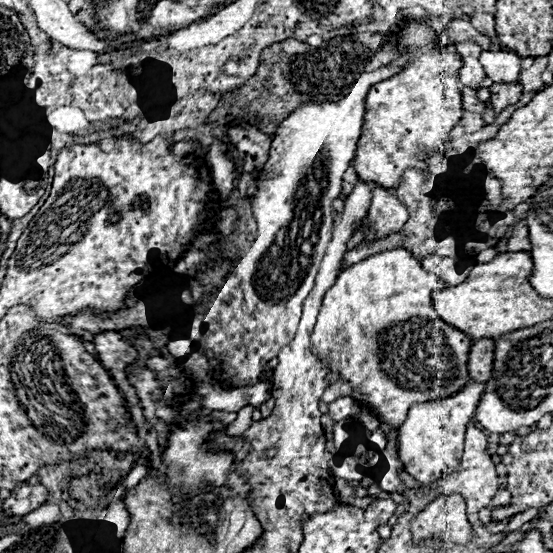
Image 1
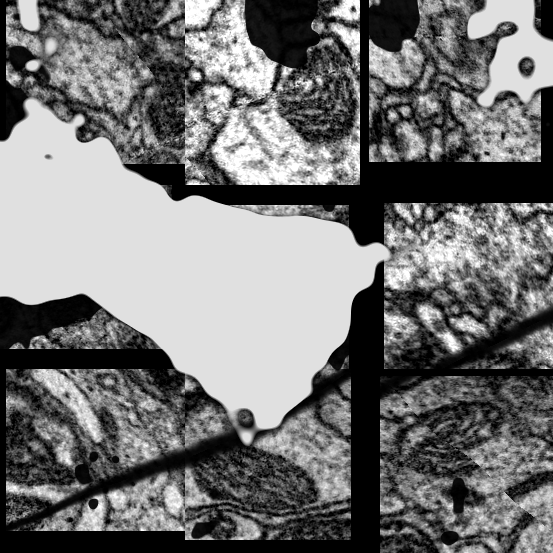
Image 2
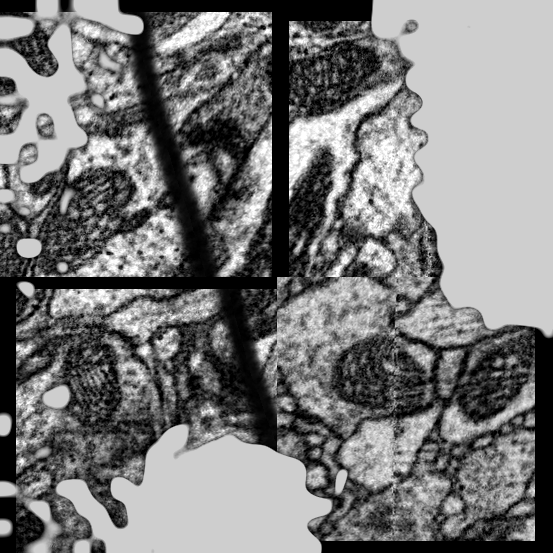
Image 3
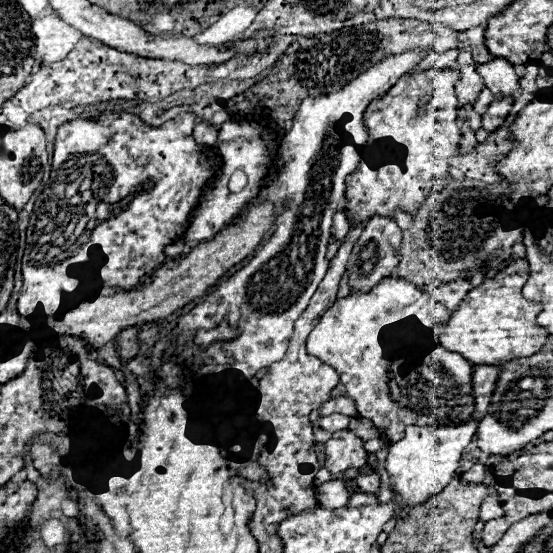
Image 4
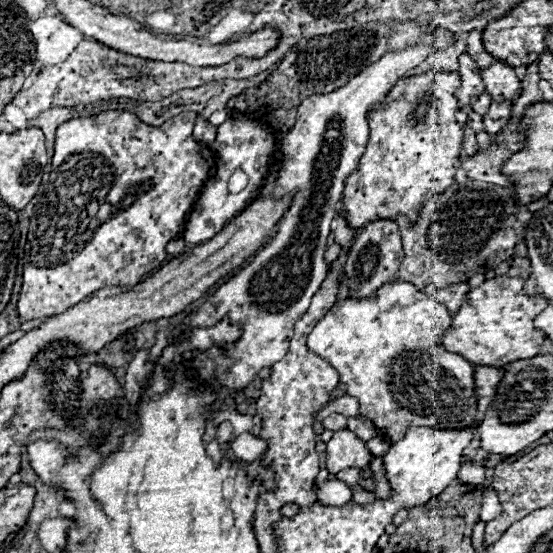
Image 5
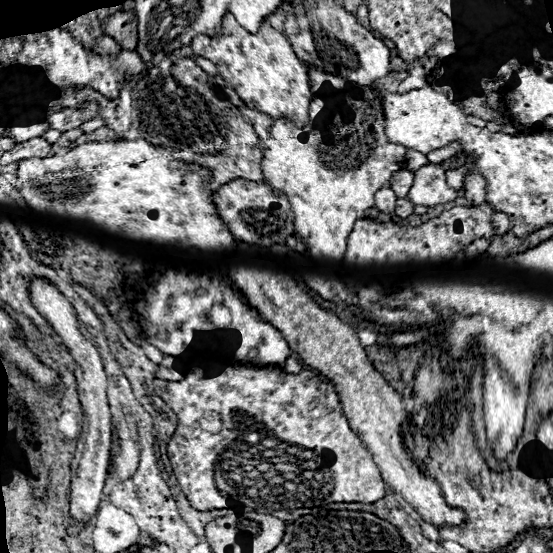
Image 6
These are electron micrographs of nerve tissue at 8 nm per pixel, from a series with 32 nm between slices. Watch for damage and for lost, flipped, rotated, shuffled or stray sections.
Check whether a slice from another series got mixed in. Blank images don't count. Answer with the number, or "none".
none

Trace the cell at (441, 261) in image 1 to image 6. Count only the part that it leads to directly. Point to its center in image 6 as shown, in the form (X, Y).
(259, 121)

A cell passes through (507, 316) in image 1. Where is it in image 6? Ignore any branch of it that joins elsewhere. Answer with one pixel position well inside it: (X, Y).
(271, 77)

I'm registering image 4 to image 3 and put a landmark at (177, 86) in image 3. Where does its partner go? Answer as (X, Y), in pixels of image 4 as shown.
(213, 75)

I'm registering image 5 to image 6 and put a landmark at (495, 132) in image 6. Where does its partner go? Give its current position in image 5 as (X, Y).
(384, 530)

